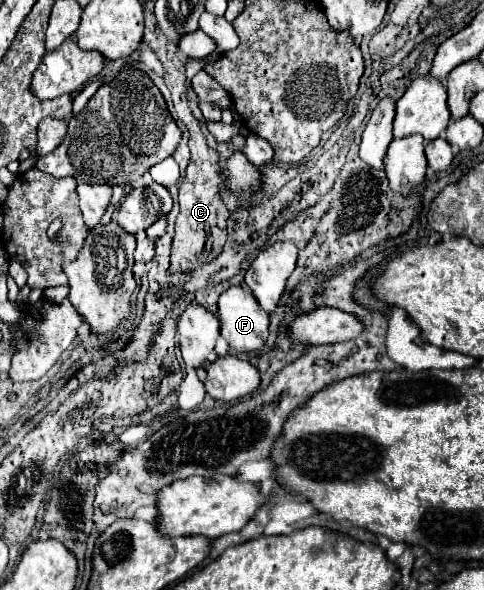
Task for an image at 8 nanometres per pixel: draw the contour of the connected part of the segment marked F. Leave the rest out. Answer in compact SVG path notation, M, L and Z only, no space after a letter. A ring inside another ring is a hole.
M230 287L218 299L218 319L220 333L234 351L254 353L266 345L268 339L268 313L258 307L252 293L246 293L244 287Z

